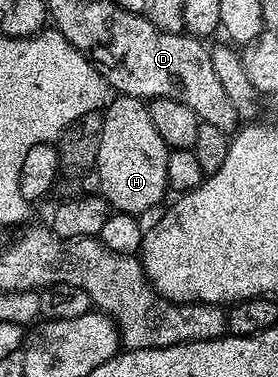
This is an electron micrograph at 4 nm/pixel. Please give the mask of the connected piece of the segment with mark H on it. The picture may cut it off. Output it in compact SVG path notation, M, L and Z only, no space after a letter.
M118 95L110 99L103 115L103 134L99 138L99 154L95 165L97 184L101 187L98 188L100 195L104 196L110 209L130 214L149 212L164 198L165 192L170 191L167 182L167 158L171 149L163 142L163 138L159 138L159 130L155 130L155 122L151 122L149 105L144 99Z

